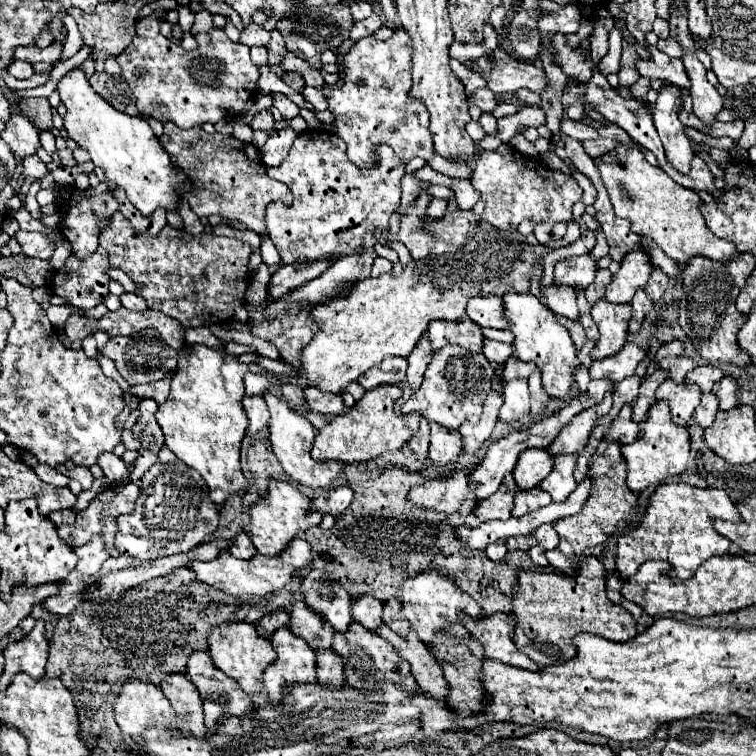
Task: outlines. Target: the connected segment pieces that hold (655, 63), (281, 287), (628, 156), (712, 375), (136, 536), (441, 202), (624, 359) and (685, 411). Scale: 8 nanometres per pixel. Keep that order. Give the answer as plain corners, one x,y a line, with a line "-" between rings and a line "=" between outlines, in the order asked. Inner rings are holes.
649,45
647,49
651,53
651,59
639,59
639,63
635,65
637,71
641,73
641,77
649,77
649,79
661,79
667,83
673,83
677,87
689,89
689,81
687,81
687,71
683,69
683,61
675,59
675,57
667,57
665,53
661,53
657,47
=
319,261
315,265
309,267
291,267
291,265
283,265
279,271
273,273
267,293
273,299
279,299
281,295
285,295
287,291
307,283
311,277
319,277
323,271
327,271
327,263
=
619,145
615,147
615,153
617,159
613,163
603,163
599,157
593,161
601,171
601,179
609,193
615,215
629,219
633,233
649,237
663,249
665,255
681,265
687,265
687,261
691,261
695,255
711,257
713,261
733,261
741,255
735,253
735,245
731,245
731,241
719,239
707,229
699,211
703,201
695,191
677,185
661,167
651,167
645,155
637,149
-
625,193
629,193
633,199
625,199
=
699,365
687,375
687,383
695,383
695,385
699,385
701,393
709,393
713,383
719,381
721,377
723,377
723,371
719,367
715,367
715,365
=
175,459
173,463
155,463
143,477
143,487
137,497
137,507
131,515
117,517
115,549
119,557
105,561
101,571
95,575
99,581
107,573
115,573
127,567
141,567
159,557
187,553
205,541
209,533
217,529
219,507
211,503
209,489
203,477
=
433,197
433,199
431,199
431,205
427,207
427,211
431,213
431,219
435,219
435,217
443,217
443,213
447,213
447,203
449,203
449,199
=
625,343
625,347
603,361
593,361
591,363
591,379
611,379
615,383
619,383
621,379
629,377
635,373
635,367
639,361
643,361
647,357
647,351
635,343
=
665,379
659,385
655,397
657,397
657,401
669,403
675,425
687,425
687,421
691,419
691,413
695,411
695,407
701,401
701,393
695,385
685,385
685,383
677,385
671,379

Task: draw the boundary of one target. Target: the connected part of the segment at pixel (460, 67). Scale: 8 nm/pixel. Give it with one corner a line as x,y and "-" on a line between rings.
451,58
449,61
449,66
463,83
466,96
471,95
471,93
473,93
476,89
486,86
485,80
480,75
468,69
456,59

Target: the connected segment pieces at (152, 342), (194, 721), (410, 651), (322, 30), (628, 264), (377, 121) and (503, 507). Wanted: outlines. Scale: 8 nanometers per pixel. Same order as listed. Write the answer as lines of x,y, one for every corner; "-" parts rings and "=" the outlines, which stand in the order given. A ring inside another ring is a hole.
145,329
145,331
131,335
131,337
111,337
109,343
105,345
103,353
115,361
119,373
123,375
123,379
129,385
159,381
167,371
177,367
177,359
179,359
179,351
169,347
163,339
157,339
155,329
=
177,673
167,675
161,681
161,689
177,713
179,733
183,733
183,737
207,737
207,729
203,725
203,709
195,685
191,685
185,675
=
381,625
377,629
377,635
383,637
385,641
389,641
395,647
395,651
399,653
399,657
403,657
411,663
411,675
415,677
417,685
425,693
429,693
437,701
447,699
451,689
449,689
449,683
443,675
443,669
435,661
435,657
429,653
429,649
419,641
415,631
409,631
407,637
399,637
387,625
=
345,1
345,3
339,3
339,5
303,7
295,15
281,19
275,27
281,31
285,45
291,53
295,53
303,61
307,61
317,71
323,71
323,63
319,61
319,53
323,53
325,49
339,47
349,37
351,25
353,25
353,17
351,17
351,11
349,11
349,3
=
631,251
621,263
619,273
611,279
605,299
611,303
631,303
637,289
645,289
651,275
651,263
643,251
=
395,29
393,37
387,41
377,41
375,37
363,37
355,43
355,47
343,57
345,77
343,87
337,91
323,91
329,109
337,115
335,135
341,137
347,145
347,157
357,167
375,167
375,149
379,145
389,145
401,161
409,161
413,157
421,157
425,161
435,157
435,147
431,145
429,117
427,107
409,95
413,85
411,81
411,39
403,29
=
507,475
503,479
503,485
499,487
499,491
477,505
475,517
479,521
493,521
493,519
507,521
507,519
511,519
511,509
513,509
513,499
515,499
515,489
513,491
509,489
511,479
513,479
513,475

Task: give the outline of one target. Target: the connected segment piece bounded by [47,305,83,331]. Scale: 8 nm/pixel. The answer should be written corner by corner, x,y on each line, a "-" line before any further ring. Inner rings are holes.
51,305
47,309
47,317
49,317
51,325
55,325
55,329
59,329
59,331
63,329
67,317
81,315
81,313
83,313
83,309
77,309
77,307
71,307
71,305

